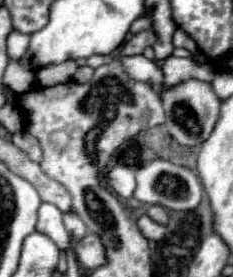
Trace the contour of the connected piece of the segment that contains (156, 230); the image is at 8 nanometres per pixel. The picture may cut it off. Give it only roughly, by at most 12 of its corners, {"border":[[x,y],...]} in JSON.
{"border":[[149,216],[139,218],[139,230],[147,240],[161,242],[167,228]]}

